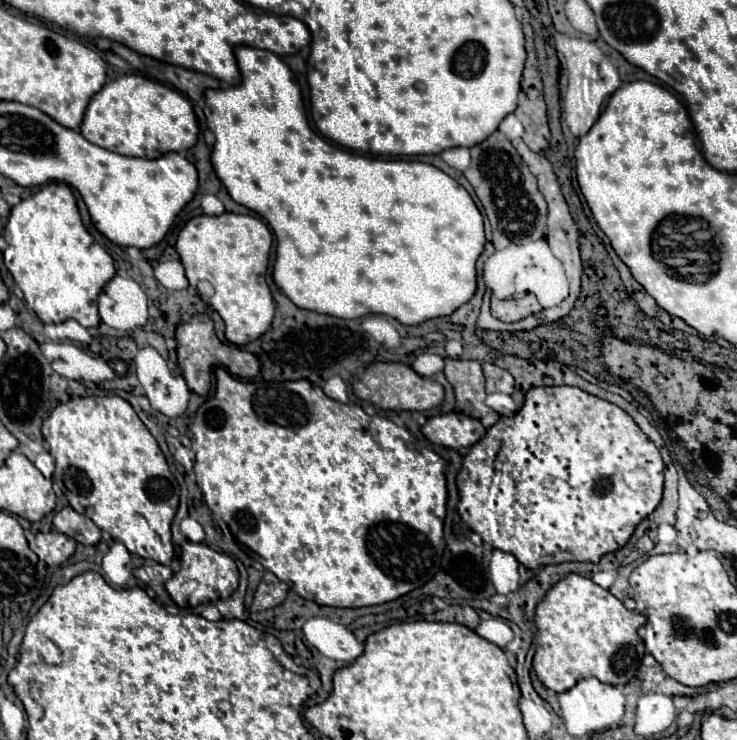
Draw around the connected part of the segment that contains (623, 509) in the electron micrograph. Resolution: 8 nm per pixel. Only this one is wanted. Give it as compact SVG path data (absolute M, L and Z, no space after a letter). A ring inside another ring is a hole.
M553 385L553 387L531 387L525 393L525 403L523 407L513 415L513 417L501 417L489 431L487 435L475 443L469 453L463 459L463 467L457 475L457 487L459 487L459 515L461 519L481 535L483 543L507 551L517 557L521 565L527 569L537 569L539 565L553 565L553 563L565 563L565 561L589 561L597 563L603 555L613 553L621 549L629 537L633 535L635 527L657 509L657 505L663 499L663 459L661 451L657 445L639 429L639 425L633 421L633 417L619 409L617 405L599 399L595 395L589 395L581 391L579 387L569 387L569 385Z

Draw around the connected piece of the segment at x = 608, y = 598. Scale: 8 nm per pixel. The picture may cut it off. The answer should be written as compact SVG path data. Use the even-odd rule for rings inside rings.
M569 573L555 583L535 611L535 657L532 668L547 689L555 693L571 689L579 679L597 677L609 685L625 685L635 677L645 655L637 629L647 619L637 611L627 611L623 603L591 579Z

